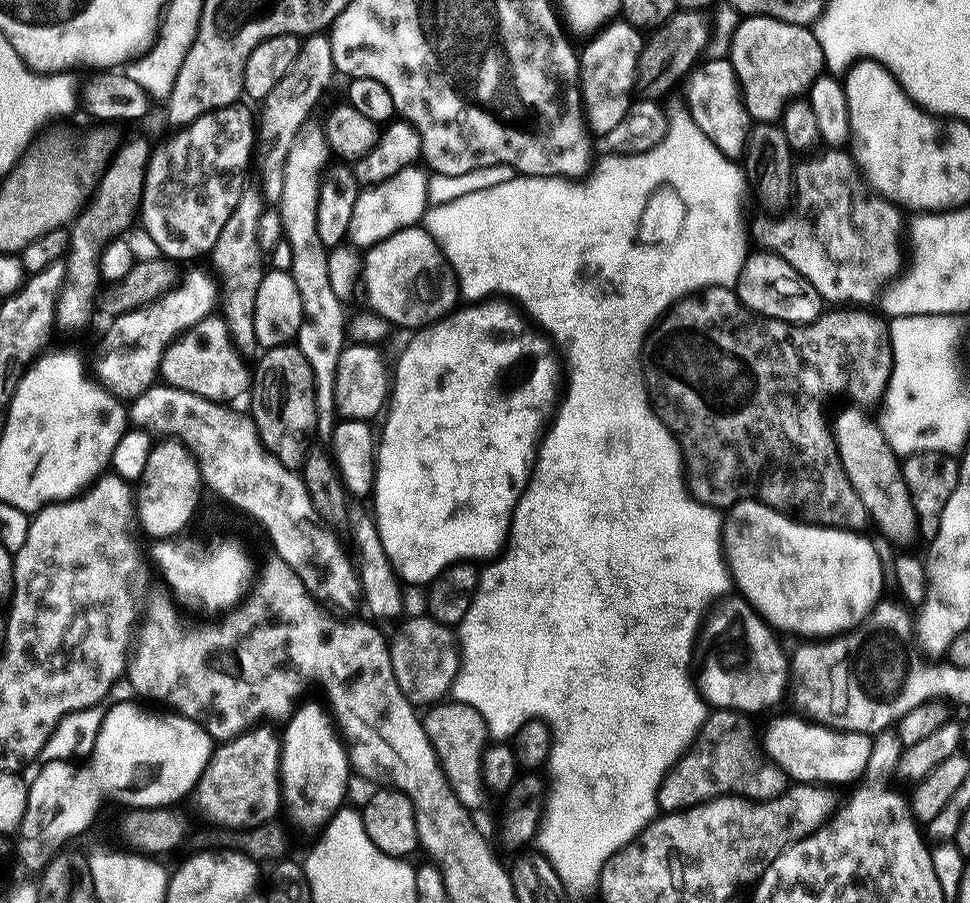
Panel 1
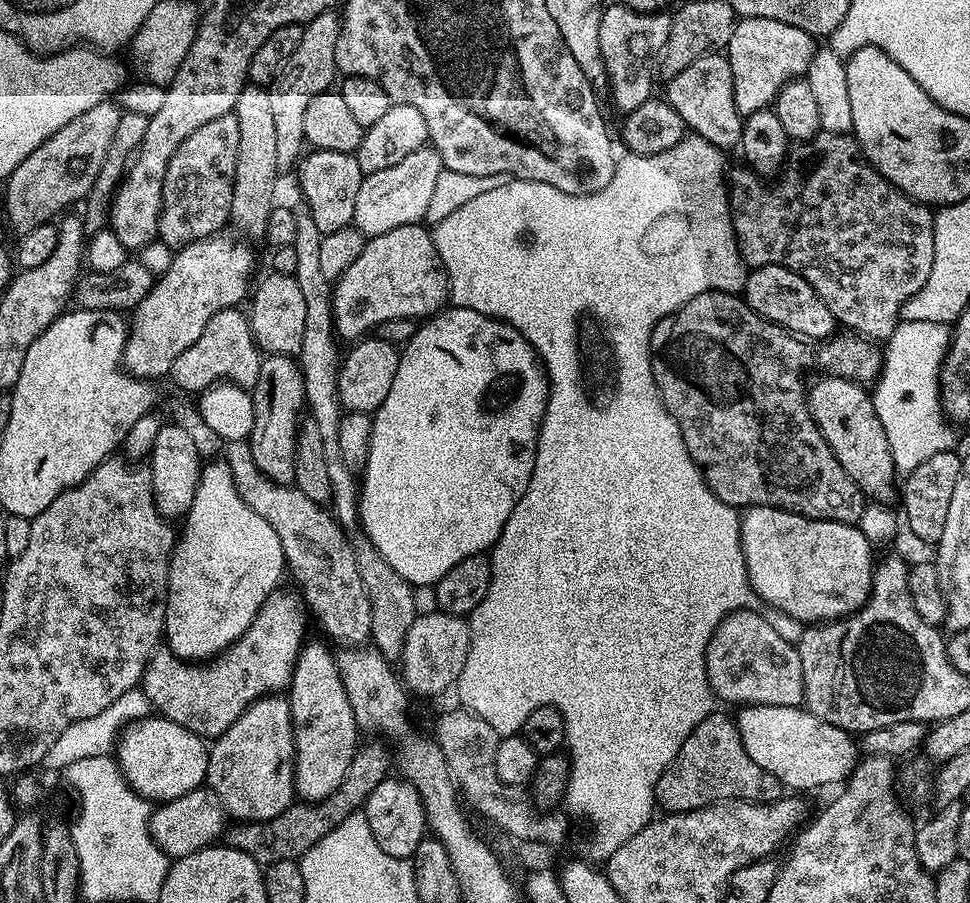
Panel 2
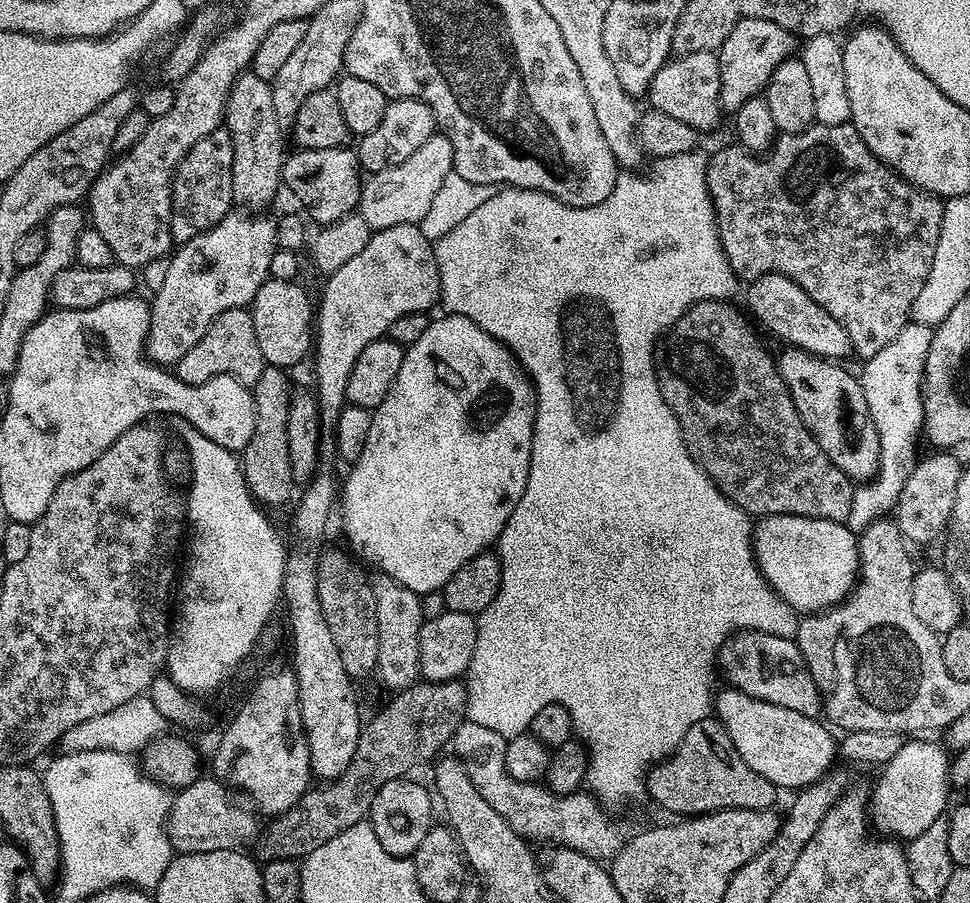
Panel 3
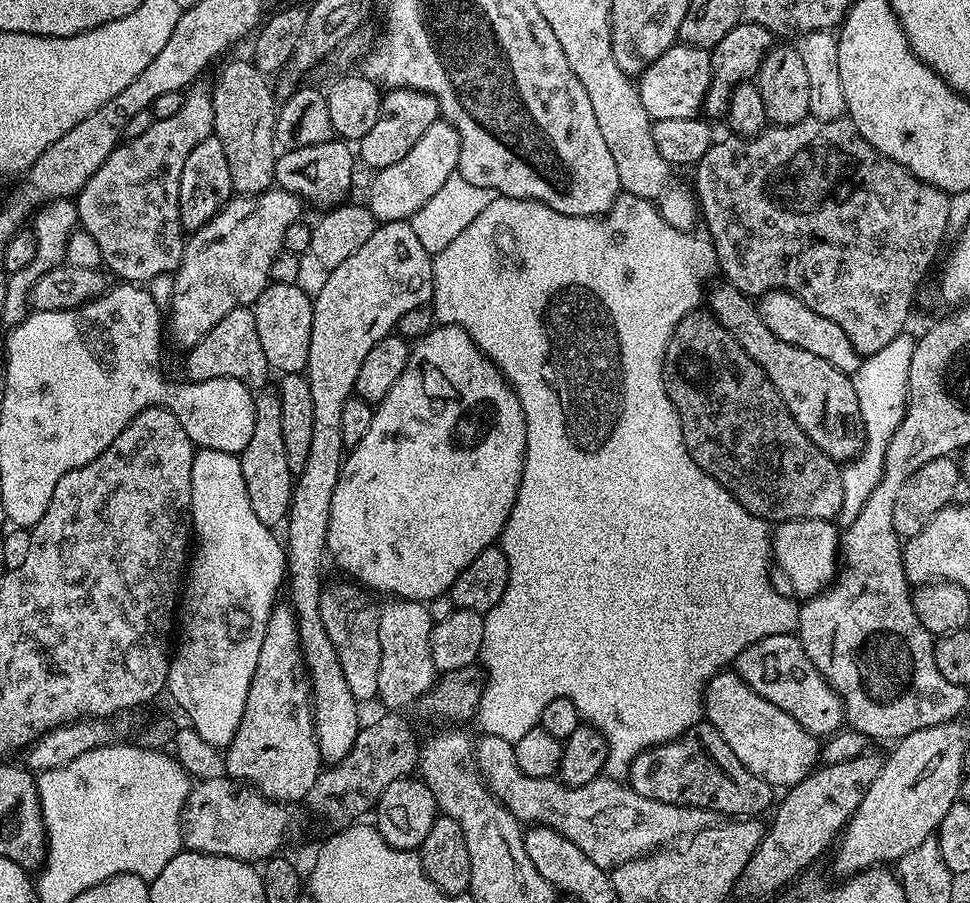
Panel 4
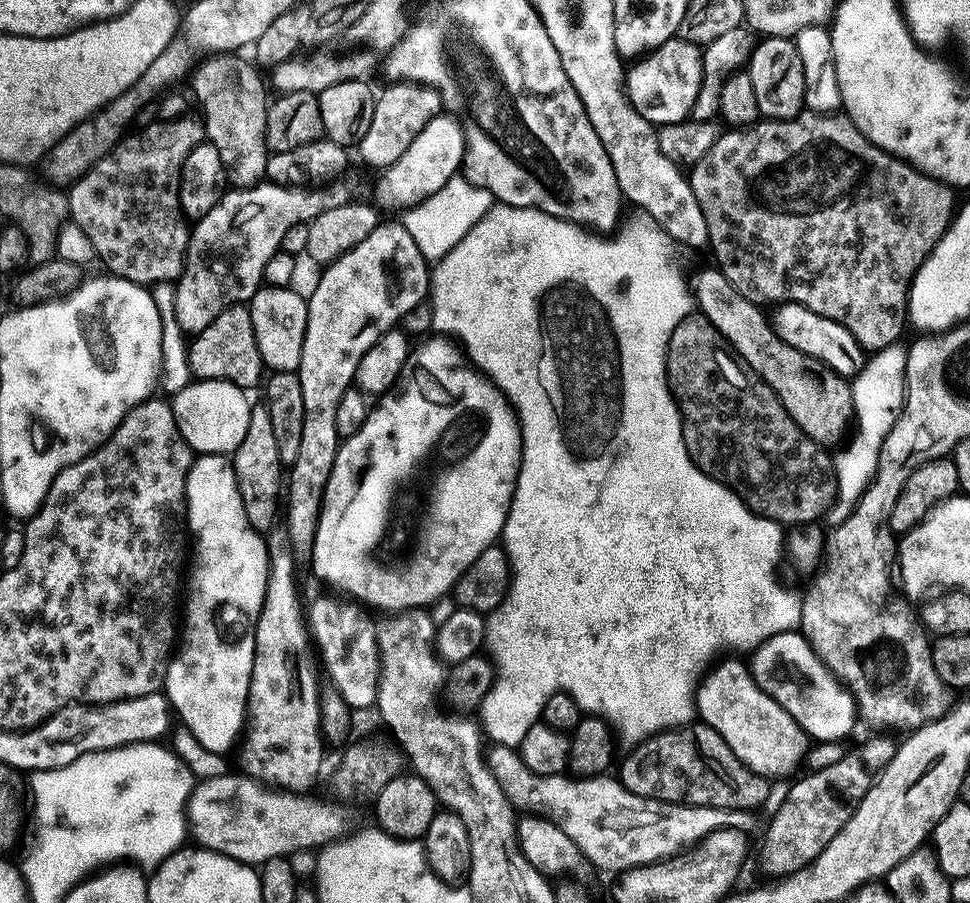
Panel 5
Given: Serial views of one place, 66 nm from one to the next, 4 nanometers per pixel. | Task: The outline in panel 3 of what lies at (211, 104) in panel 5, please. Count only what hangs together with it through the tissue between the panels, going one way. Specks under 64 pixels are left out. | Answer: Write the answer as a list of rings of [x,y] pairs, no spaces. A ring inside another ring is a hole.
[[[251,70],[247,72],[243,72],[243,74],[236,79],[234,82],[234,86],[232,87],[232,92],[228,96],[228,105],[224,107],[224,119],[223,123],[226,125],[228,133],[230,134],[230,138],[234,144],[234,194],[232,195],[233,201],[237,205],[243,206],[248,210],[264,210],[264,207],[267,206],[268,203],[271,202],[272,199],[276,196],[276,191],[281,191],[282,181],[280,179],[280,175],[282,174],[282,170],[284,169],[284,161],[286,159],[286,151],[284,152],[284,140],[286,144],[286,136],[284,136],[280,131],[282,131],[282,125],[280,123],[279,118],[274,114],[274,98],[272,97],[272,85],[267,80],[263,80],[262,78],[258,78],[251,72]]]

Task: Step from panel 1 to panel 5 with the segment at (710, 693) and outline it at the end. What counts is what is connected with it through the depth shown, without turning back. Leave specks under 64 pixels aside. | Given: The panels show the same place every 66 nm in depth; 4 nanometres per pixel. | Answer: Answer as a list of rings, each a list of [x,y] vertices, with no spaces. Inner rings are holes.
[[[793,630],[771,636],[751,656],[750,667],[757,686],[789,712],[809,738],[816,742],[840,742],[843,736],[851,734],[858,721],[856,698],[821,662],[803,634]]]

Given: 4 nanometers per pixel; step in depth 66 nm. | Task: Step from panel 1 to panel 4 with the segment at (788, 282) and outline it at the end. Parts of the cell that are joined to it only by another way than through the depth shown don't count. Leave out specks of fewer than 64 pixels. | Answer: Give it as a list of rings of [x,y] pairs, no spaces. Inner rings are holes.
[[[768,292],[759,297],[758,307],[762,322],[782,338],[782,342],[790,342],[790,346],[798,346],[802,350],[810,350],[810,354],[818,354],[818,358],[826,358],[838,370],[855,374],[860,368],[861,354],[854,350],[850,338],[830,318],[822,318],[806,302],[802,302],[792,292]]]

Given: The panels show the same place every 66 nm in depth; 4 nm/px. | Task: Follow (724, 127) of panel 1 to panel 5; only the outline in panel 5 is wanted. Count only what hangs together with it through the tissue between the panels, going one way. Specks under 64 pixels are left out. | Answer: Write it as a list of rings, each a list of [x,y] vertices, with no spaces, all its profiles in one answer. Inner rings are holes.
[[[673,38],[655,45],[633,64],[636,65],[626,72],[626,97],[634,111],[654,126],[679,124],[691,117],[704,73],[704,57],[697,45],[683,38]]]

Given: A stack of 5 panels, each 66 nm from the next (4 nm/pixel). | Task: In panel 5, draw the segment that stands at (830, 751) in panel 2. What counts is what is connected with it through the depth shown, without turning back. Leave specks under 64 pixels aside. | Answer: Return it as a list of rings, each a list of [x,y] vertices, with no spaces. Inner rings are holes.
[[[722,660],[699,681],[695,694],[699,719],[710,725],[721,736],[726,746],[734,750],[736,757],[751,772],[769,778],[790,775],[799,764],[801,766],[802,761],[807,757],[810,747],[809,736],[796,725],[789,712],[782,710],[782,706],[778,706],[778,702],[774,702],[770,694],[766,694],[757,686],[756,680],[752,677],[752,669],[745,661],[743,664],[740,660]]]

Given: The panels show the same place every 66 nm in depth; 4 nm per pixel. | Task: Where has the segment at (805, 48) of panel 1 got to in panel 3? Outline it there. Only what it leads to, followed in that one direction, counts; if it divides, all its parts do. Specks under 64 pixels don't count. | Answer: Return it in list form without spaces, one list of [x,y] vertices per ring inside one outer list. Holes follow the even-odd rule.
[[[741,18],[730,30],[730,38],[722,42],[720,57],[720,107],[725,113],[734,114],[750,98],[761,95],[767,89],[774,70],[798,48],[797,37],[774,22],[762,18]]]

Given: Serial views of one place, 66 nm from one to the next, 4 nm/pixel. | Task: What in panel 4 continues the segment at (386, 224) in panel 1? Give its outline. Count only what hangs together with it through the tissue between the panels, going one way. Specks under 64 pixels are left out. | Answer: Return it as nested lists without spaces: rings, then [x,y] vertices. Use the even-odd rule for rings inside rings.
[[[441,118],[414,142],[410,154],[402,158],[402,162],[394,162],[394,166],[386,166],[375,173],[372,185],[368,188],[368,200],[366,207],[376,215],[377,221],[387,222],[389,220],[411,221],[412,215],[434,194],[438,194],[442,182],[450,178],[457,171],[456,163],[460,153],[460,139],[447,120]]]

